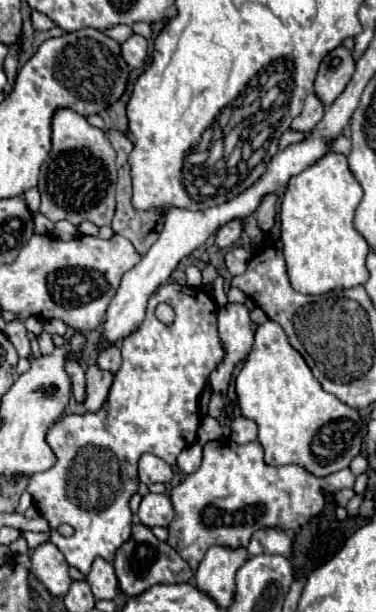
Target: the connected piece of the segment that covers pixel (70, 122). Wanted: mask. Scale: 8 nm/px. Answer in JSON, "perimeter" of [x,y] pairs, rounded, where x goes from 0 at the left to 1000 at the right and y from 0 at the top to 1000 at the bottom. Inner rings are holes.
{"perimeter":[[[157,176],[136,196],[136,248],[109,271],[104,346],[130,359],[184,359],[210,366],[242,359],[258,369],[290,369],[306,350],[306,245],[274,212],[242,206],[189,176]]]}

